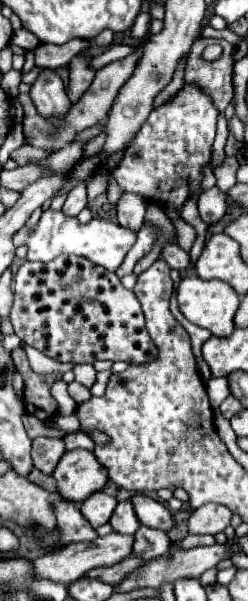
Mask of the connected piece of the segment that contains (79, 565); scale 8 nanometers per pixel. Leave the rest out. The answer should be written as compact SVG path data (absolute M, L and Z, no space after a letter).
M112 532L108 536L100 536L94 542L84 542L84 544L70 544L60 548L58 552L50 552L44 554L40 558L32 560L32 572L34 578L44 578L44 580L52 580L52 582L60 582L60 584L70 584L74 580L78 580L82 574L86 574L88 570L96 568L96 566L112 566L116 562L120 562L122 558L126 558L128 554L132 554L132 536L124 536L118 532Z

